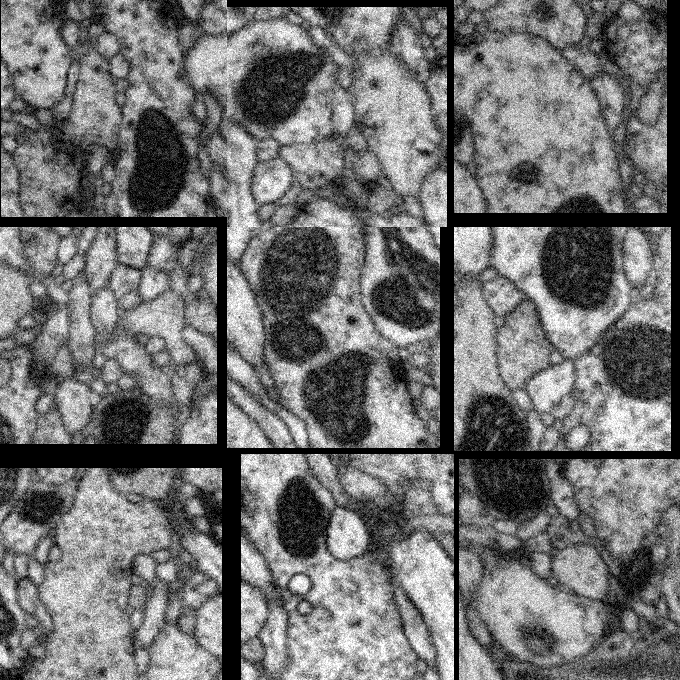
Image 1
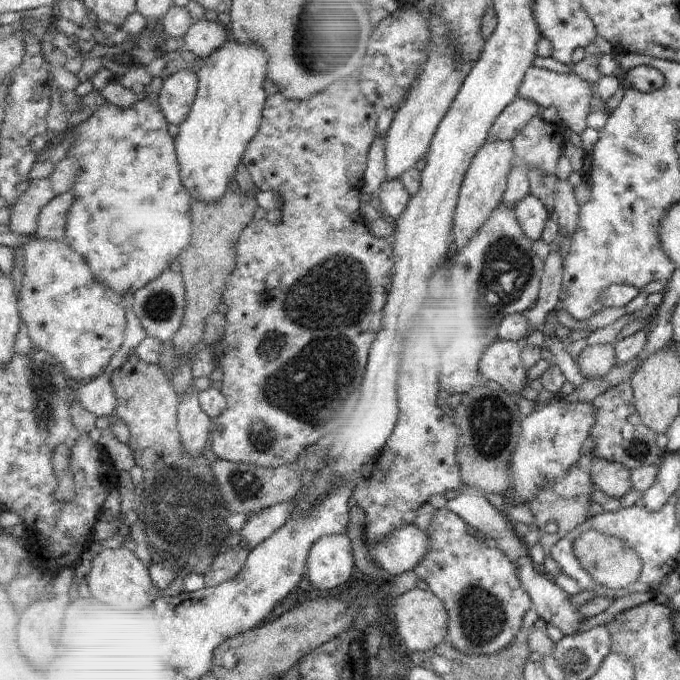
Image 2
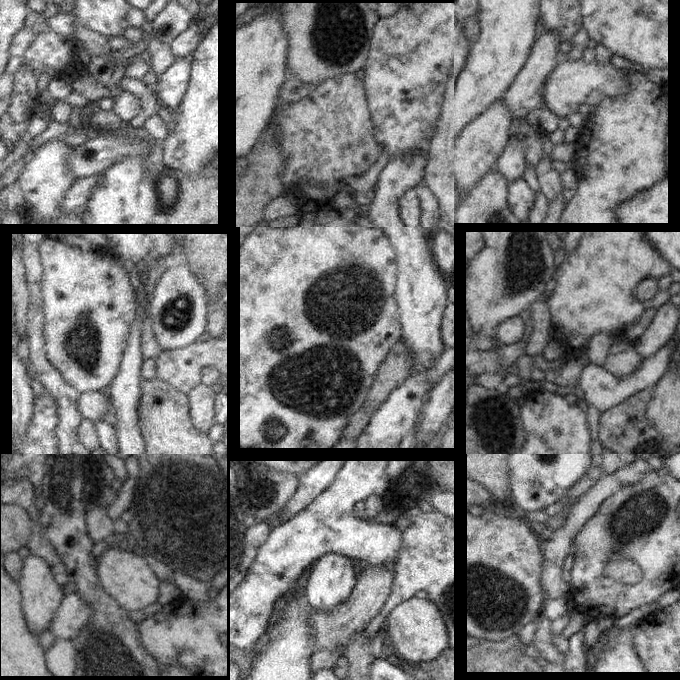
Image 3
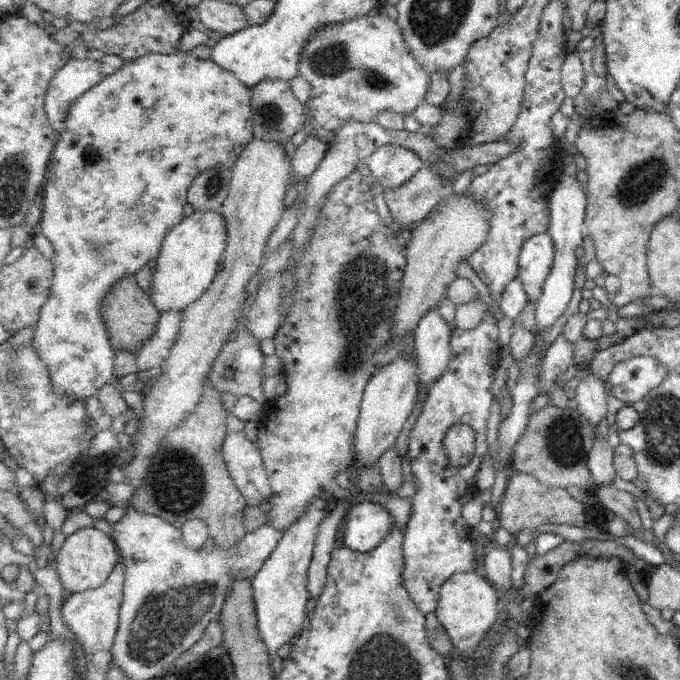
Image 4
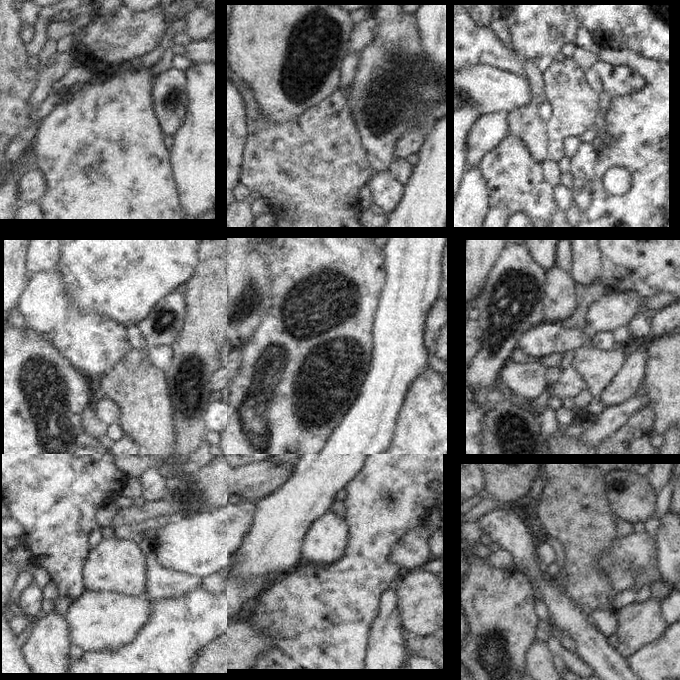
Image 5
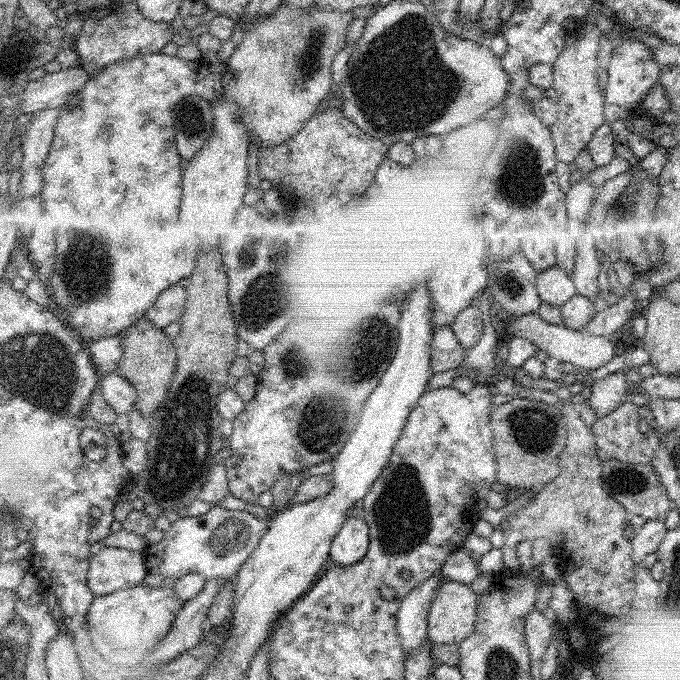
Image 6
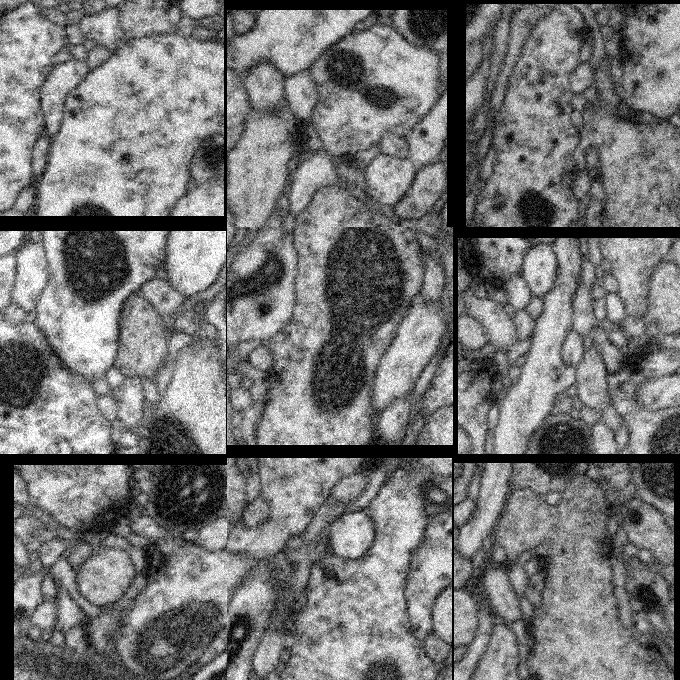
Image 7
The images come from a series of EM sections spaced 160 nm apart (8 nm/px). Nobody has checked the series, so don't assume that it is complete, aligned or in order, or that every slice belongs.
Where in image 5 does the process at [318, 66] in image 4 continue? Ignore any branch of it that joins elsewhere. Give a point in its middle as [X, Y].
[397, 87]

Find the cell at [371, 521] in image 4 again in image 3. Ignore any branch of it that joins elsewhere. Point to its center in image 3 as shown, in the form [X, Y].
[333, 581]

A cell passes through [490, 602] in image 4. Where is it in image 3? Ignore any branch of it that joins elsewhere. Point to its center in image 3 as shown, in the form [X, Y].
[417, 628]

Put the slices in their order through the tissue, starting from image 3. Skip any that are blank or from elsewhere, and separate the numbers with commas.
3, 2, 5, 6, 1, 7, 4

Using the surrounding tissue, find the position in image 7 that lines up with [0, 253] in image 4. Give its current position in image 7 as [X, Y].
[0, 256]

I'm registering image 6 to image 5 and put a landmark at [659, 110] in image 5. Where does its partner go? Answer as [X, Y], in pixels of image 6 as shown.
[665, 105]

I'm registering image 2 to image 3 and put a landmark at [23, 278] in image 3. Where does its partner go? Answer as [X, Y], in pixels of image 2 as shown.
[12, 271]

